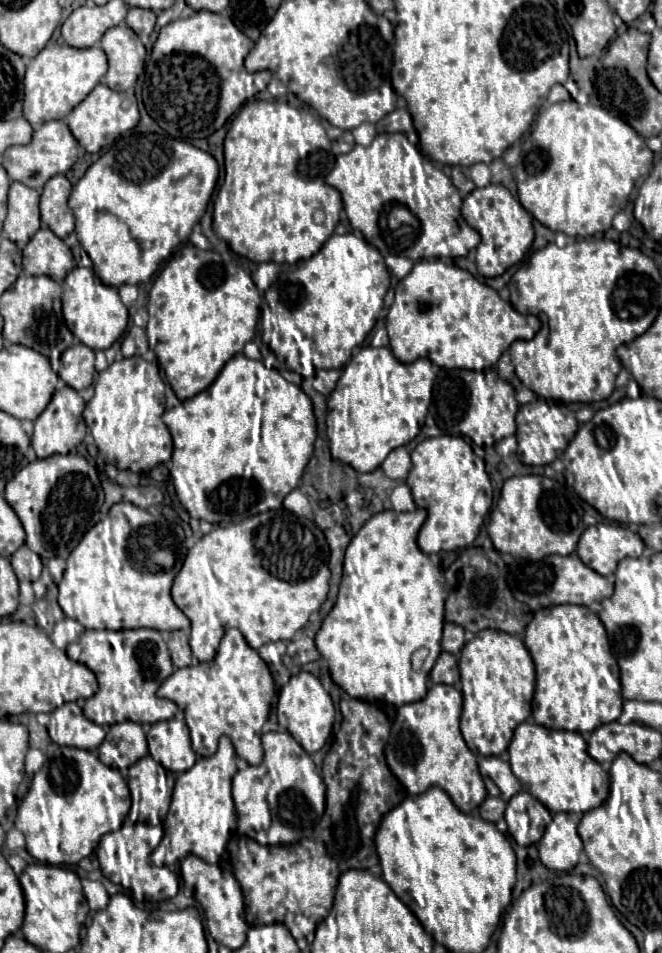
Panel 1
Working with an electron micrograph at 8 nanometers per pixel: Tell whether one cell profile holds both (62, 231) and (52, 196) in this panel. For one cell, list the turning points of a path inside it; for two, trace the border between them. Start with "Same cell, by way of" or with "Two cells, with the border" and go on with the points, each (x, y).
Same cell, by way of (61, 211)

